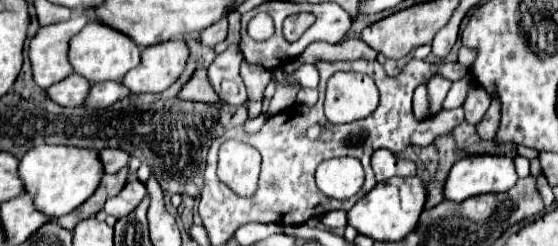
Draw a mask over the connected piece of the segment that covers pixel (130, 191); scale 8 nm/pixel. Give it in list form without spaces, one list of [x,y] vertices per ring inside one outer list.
[[[136,179],[126,183],[126,187],[112,199],[106,201],[104,211],[108,215],[114,215],[116,219],[130,215],[130,211],[134,211],[134,207],[138,207],[138,203],[142,203],[142,199],[146,197],[146,187]]]

